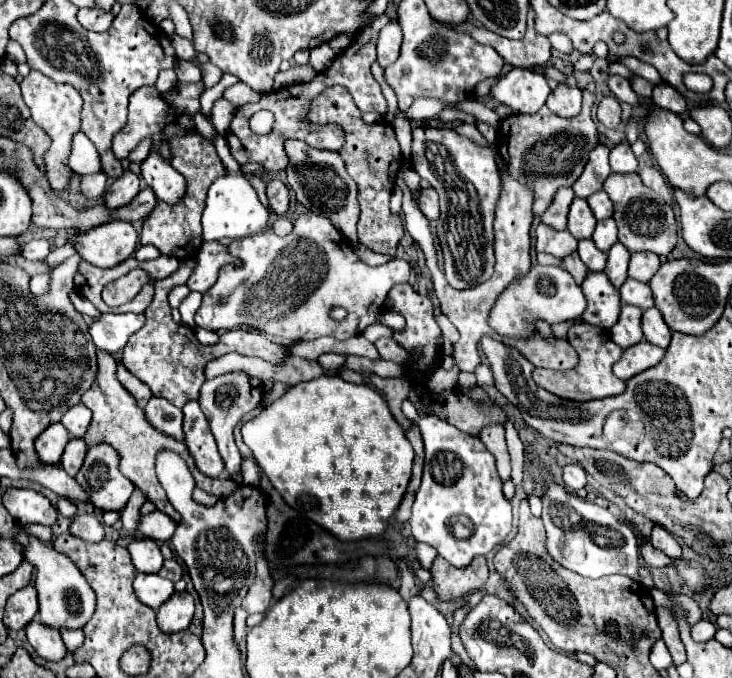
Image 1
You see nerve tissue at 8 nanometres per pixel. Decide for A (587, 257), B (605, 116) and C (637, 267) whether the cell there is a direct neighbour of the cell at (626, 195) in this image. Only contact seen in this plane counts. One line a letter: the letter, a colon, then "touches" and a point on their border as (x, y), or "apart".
A: apart
B: apart
C: touches (648, 251)

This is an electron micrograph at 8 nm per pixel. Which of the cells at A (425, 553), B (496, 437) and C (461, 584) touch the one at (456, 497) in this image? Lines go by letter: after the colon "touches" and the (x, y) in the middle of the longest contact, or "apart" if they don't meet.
A: touches (427, 544)
B: touches (494, 458)
C: touches (458, 566)

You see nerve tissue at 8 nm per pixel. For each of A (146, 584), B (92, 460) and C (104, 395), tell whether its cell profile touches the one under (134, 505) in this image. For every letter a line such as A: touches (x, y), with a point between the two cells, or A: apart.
A: apart
B: touches (128, 499)
C: touches (142, 493)

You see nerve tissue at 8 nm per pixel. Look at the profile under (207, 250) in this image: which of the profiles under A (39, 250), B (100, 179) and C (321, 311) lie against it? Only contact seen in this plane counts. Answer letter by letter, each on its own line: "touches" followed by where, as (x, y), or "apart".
A: apart
B: apart
C: touches (225, 266)

